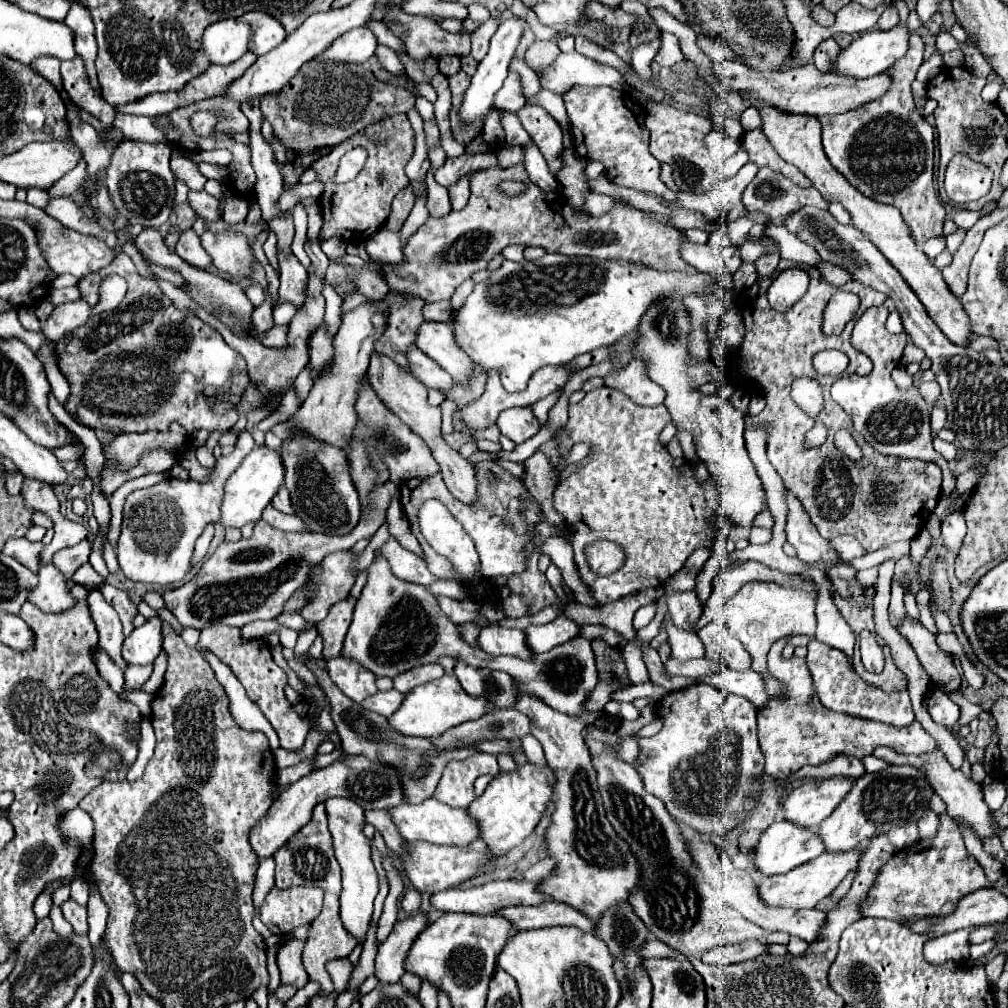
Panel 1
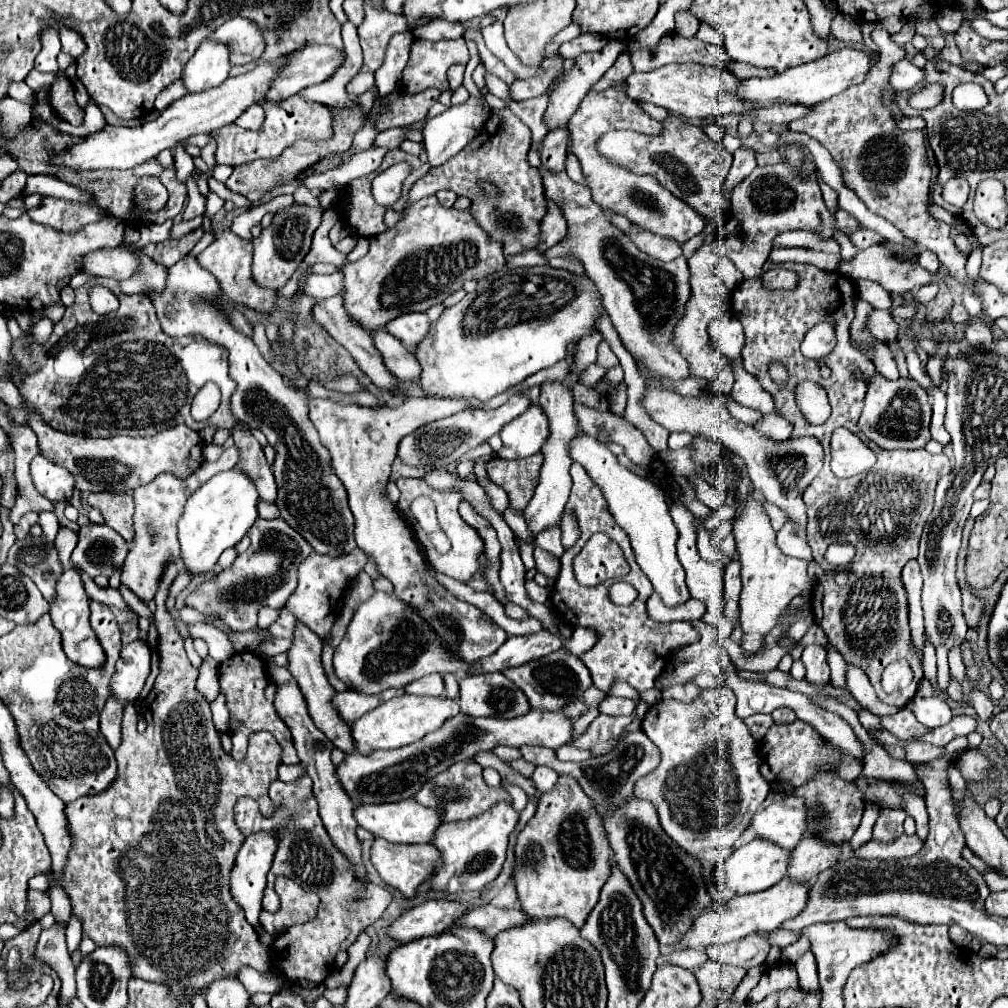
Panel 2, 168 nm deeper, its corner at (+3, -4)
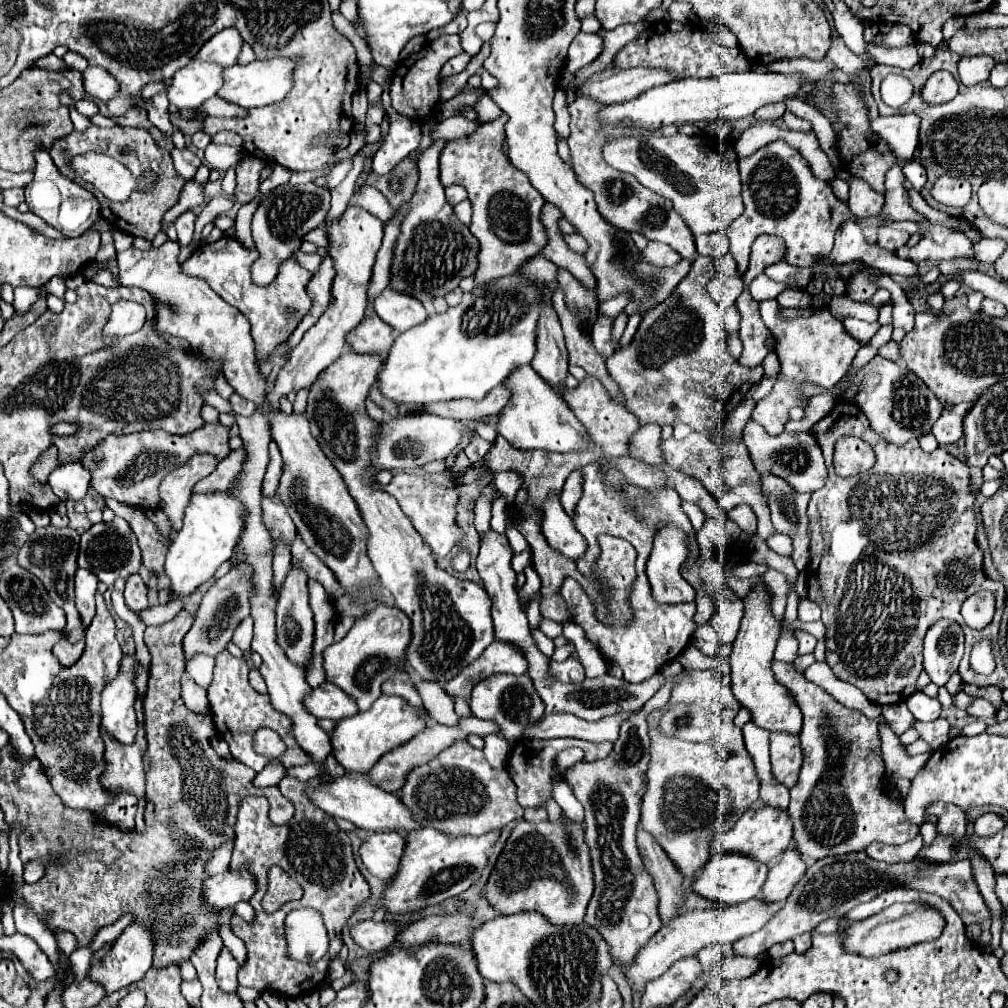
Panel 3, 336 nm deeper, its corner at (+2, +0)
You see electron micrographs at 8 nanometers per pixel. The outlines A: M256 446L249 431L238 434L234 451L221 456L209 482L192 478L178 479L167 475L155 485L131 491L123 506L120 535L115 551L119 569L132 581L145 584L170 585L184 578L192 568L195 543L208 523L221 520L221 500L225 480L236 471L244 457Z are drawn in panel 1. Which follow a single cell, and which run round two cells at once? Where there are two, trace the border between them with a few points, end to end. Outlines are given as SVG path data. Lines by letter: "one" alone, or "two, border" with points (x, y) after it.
A: one

